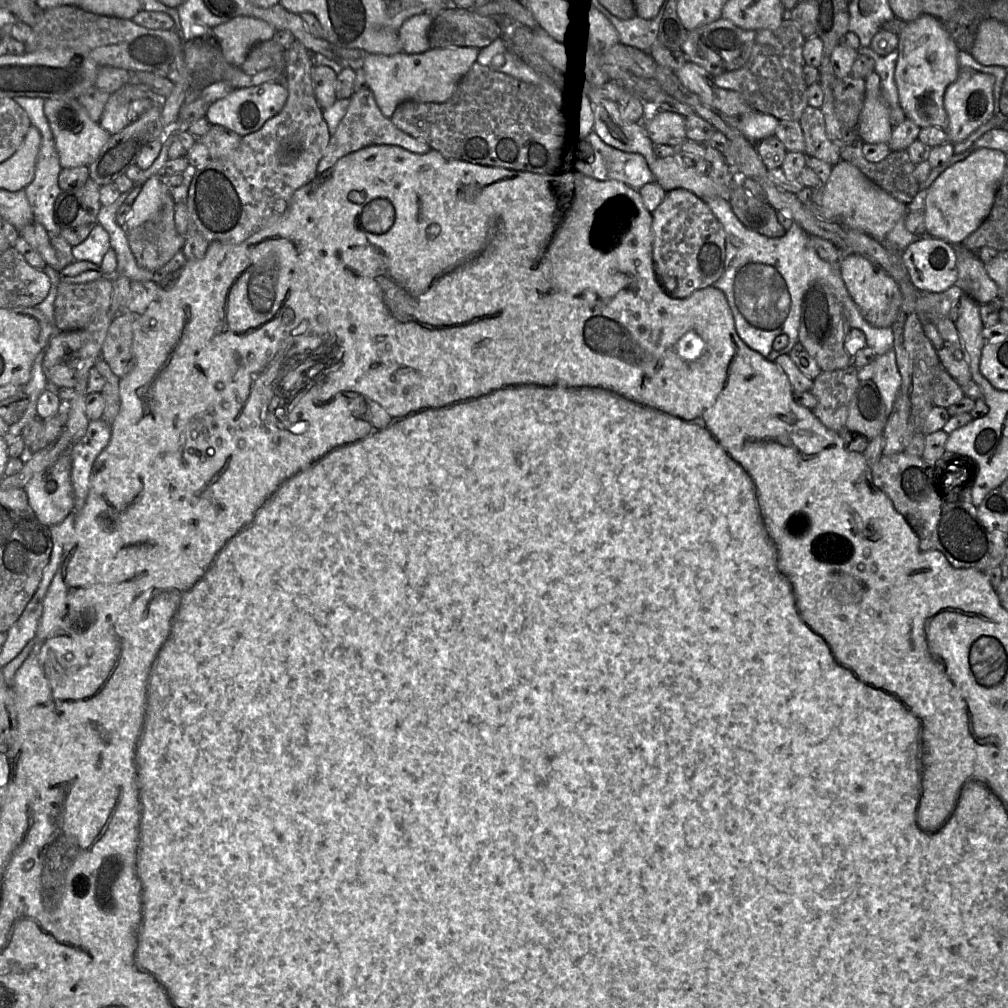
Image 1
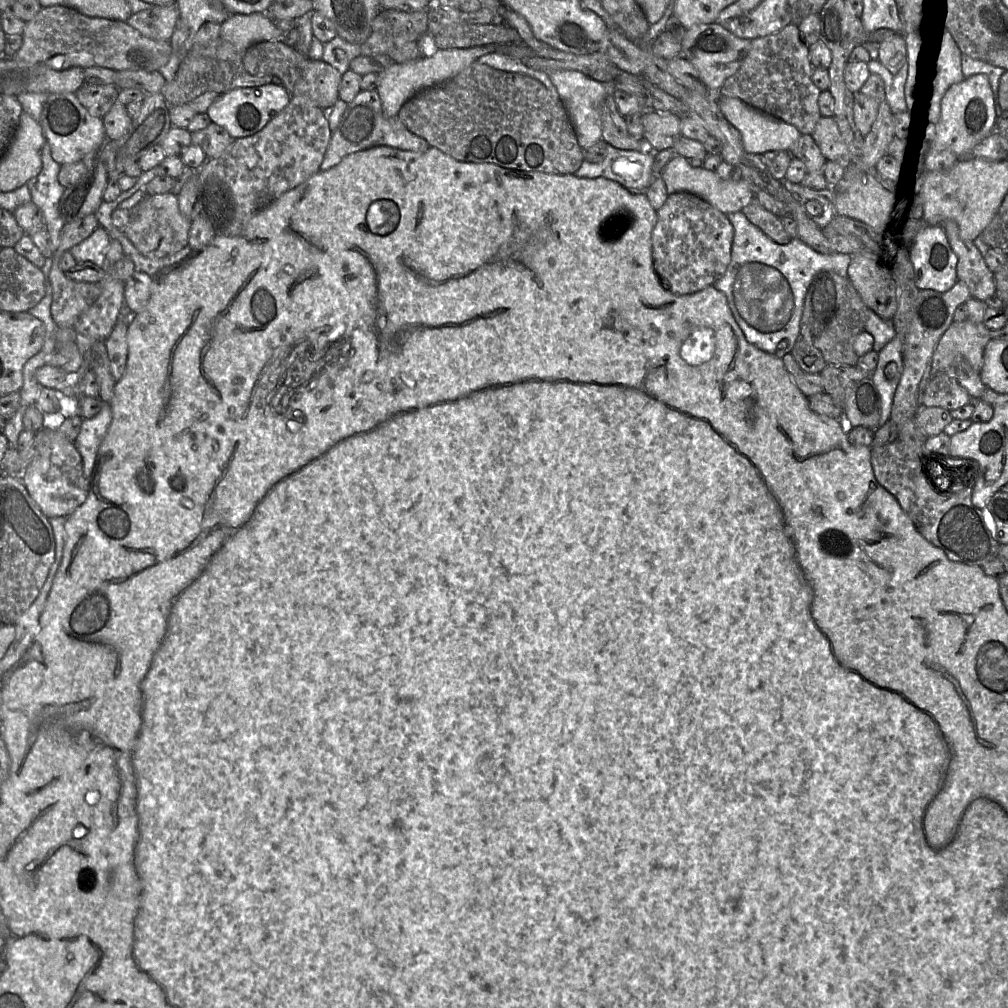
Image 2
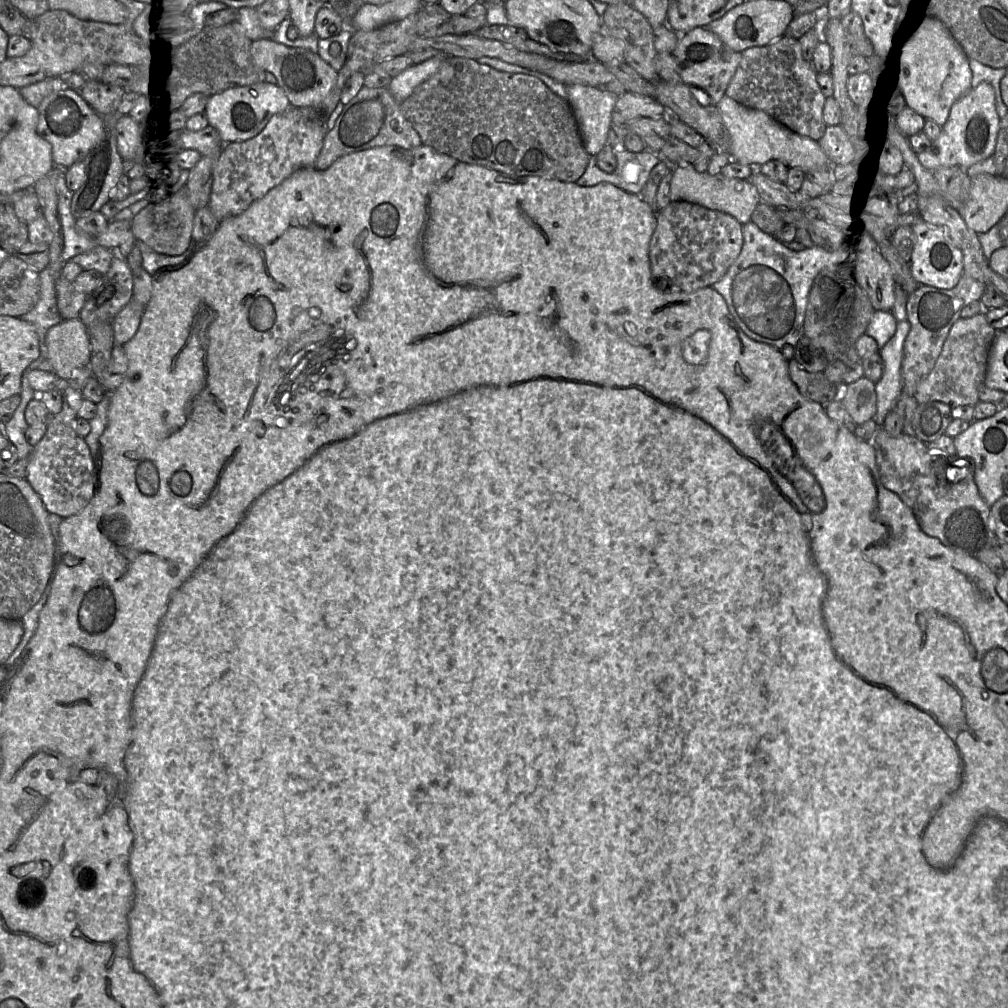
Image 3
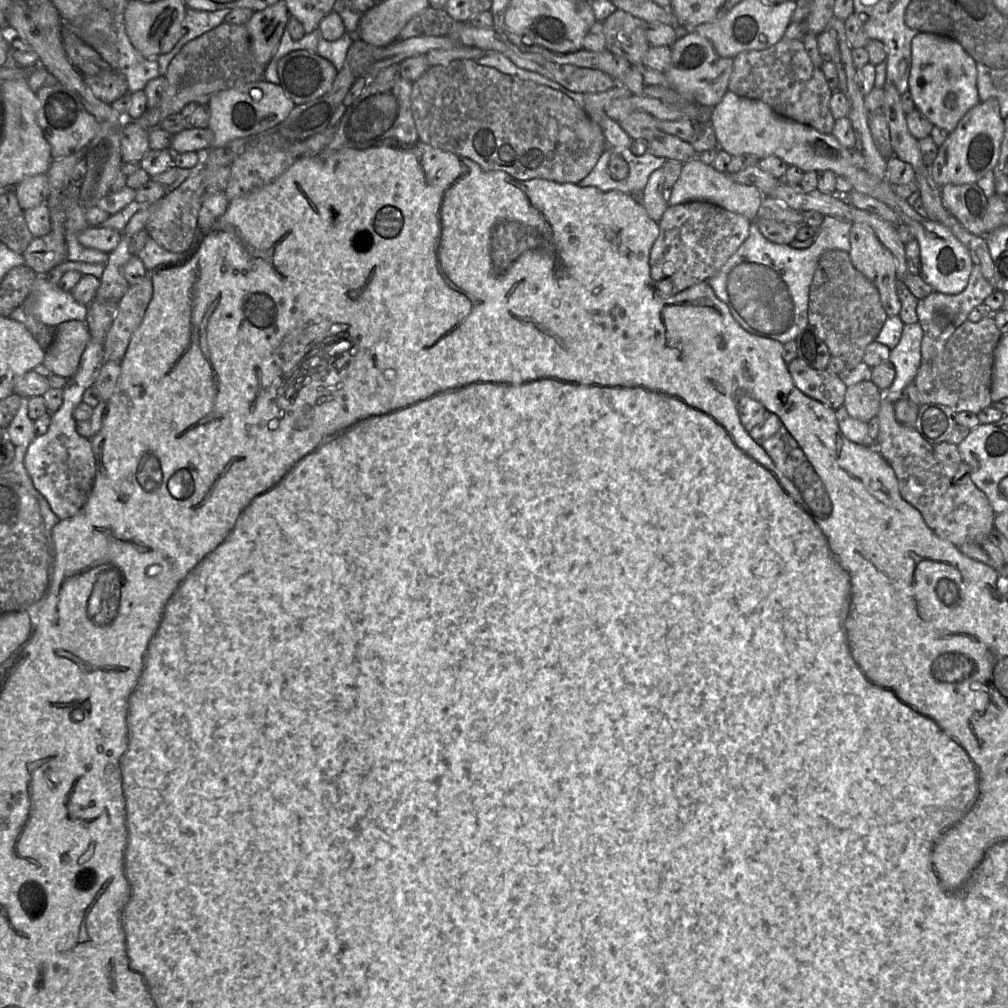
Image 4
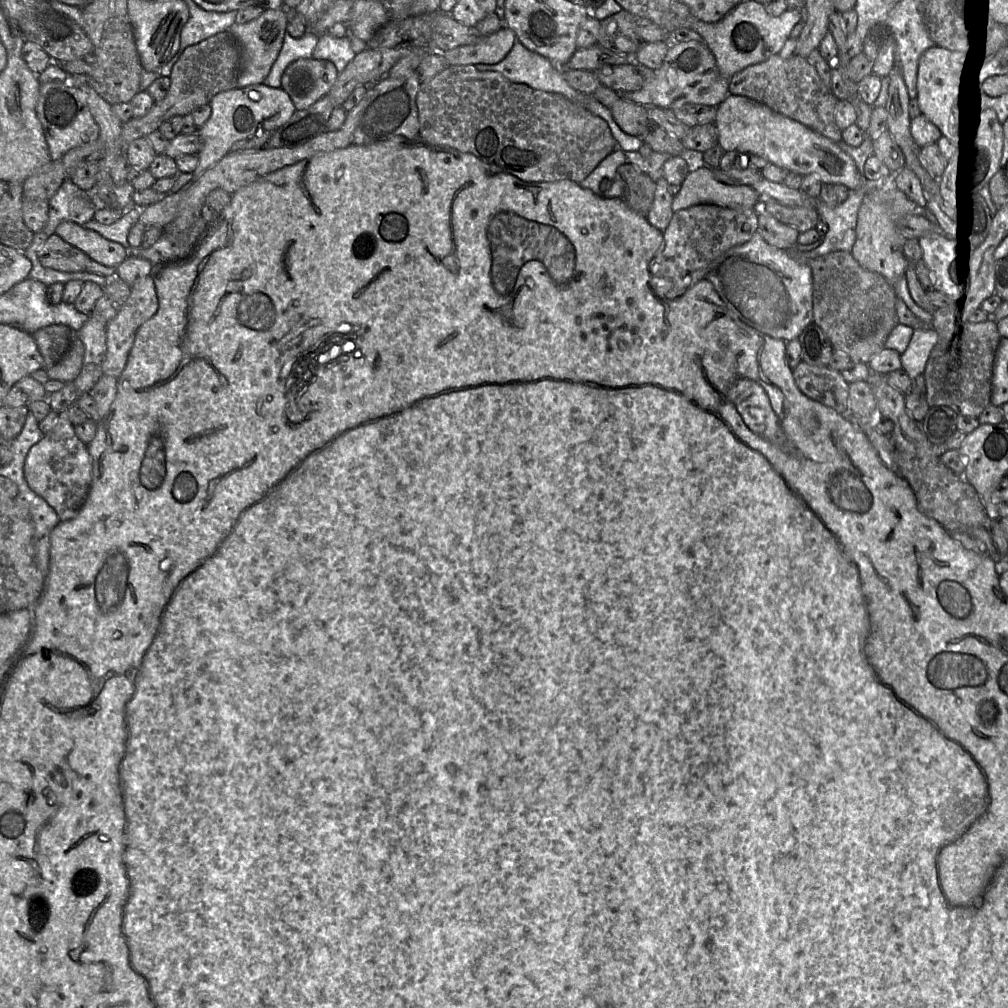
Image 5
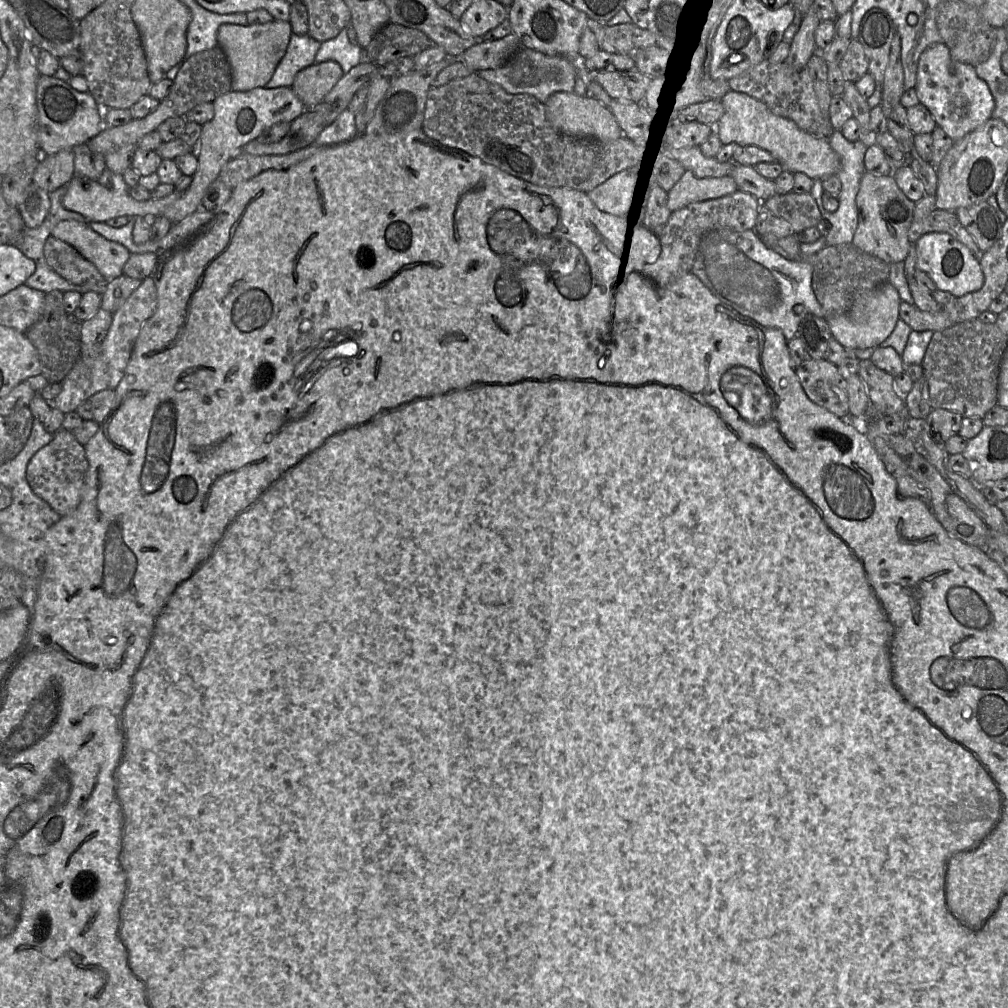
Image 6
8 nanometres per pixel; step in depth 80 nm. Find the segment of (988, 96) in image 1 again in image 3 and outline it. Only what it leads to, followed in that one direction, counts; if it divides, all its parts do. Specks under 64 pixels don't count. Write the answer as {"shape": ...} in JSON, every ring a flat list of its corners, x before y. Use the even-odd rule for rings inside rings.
{"shape":[[981,82,956,101,930,150,918,154,921,164,932,172,946,166,957,166,967,170,972,165,992,157,1000,127,995,103,995,91,988,82]]}

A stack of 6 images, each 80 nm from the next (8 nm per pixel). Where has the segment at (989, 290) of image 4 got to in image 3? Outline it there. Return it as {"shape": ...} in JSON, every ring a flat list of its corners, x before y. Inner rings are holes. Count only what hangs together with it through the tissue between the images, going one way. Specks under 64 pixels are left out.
{"shape":[[963,274,958,284,950,290,919,286,915,292,908,294,906,321,911,329,904,344,902,393,914,396,919,384,933,369,951,327,961,318,962,309,974,301,980,301,986,289,986,284]]}

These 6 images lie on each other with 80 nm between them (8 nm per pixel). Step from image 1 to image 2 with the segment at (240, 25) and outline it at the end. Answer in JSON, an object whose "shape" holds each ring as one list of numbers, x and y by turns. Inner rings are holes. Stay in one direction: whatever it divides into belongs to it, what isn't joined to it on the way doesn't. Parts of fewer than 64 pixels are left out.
{"shape":[[266,13,231,14,220,26,220,37,241,53,255,43,281,40,282,31]]}

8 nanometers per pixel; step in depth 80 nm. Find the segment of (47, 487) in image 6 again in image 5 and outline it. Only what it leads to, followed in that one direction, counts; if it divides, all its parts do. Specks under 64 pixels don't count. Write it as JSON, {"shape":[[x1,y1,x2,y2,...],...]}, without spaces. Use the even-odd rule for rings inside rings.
{"shape":[[68,410,58,414,55,426,29,450,24,462,24,477,29,487,56,511,61,521,74,518,82,508,92,477,92,457,87,445,76,436]]}

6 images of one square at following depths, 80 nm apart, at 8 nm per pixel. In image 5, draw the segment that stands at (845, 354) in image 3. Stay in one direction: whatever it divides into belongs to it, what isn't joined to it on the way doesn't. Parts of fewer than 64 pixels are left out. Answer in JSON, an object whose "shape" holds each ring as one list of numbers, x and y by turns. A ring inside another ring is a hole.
{"shape":[[834,250,806,260,812,273,813,322,821,328,835,350,846,352,853,363,868,363,878,353,896,323,893,286,879,273,863,268,850,251]]}

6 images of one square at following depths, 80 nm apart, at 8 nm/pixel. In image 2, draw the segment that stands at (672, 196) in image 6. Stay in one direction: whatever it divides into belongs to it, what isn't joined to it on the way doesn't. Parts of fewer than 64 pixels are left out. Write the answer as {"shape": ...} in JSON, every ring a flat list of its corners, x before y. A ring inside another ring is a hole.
{"shape":[[676,154,666,164,660,177,665,182,668,194,677,192,694,194,726,215,742,212,742,209,755,199,755,187,746,179,724,180,713,171,691,166,686,158]]}

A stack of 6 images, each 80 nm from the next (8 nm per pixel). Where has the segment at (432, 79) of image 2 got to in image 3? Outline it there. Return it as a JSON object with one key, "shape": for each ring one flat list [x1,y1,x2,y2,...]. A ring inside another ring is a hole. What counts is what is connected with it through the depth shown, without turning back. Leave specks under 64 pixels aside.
{"shape":[[439,54,423,63,408,67,398,75,392,77,388,86,389,92,396,102,404,102,418,85,429,79,440,69,445,60,451,57]]}

